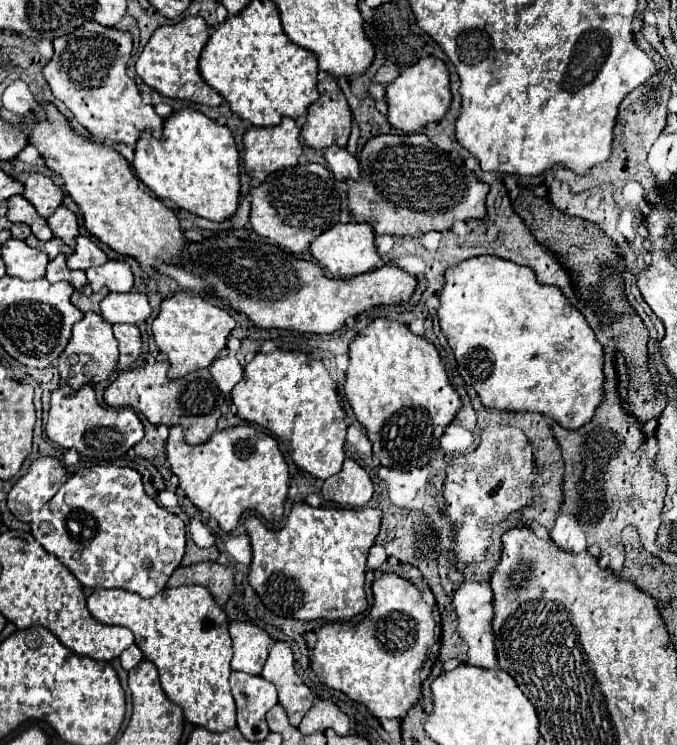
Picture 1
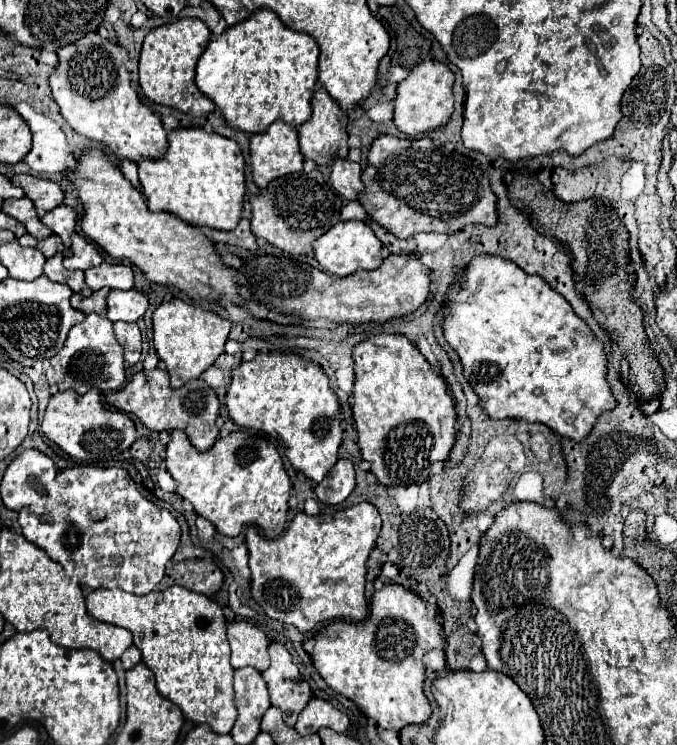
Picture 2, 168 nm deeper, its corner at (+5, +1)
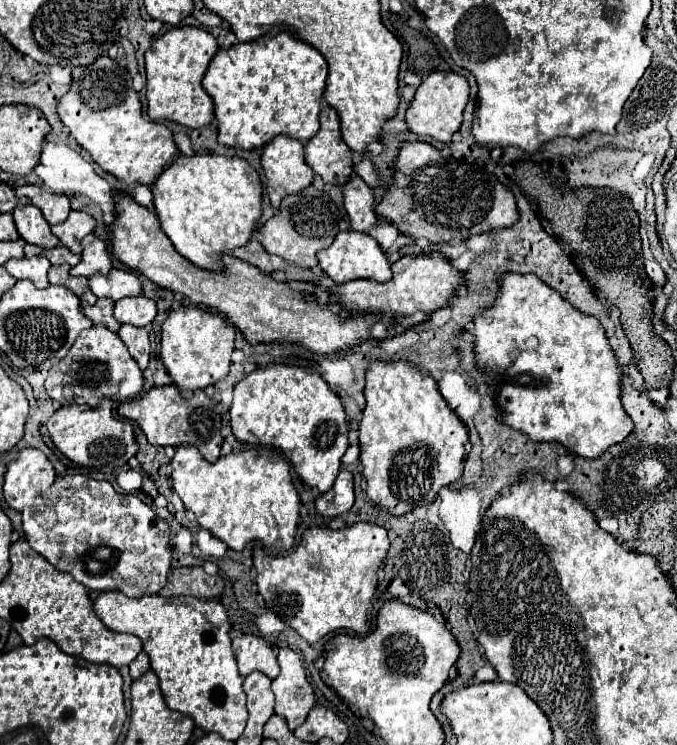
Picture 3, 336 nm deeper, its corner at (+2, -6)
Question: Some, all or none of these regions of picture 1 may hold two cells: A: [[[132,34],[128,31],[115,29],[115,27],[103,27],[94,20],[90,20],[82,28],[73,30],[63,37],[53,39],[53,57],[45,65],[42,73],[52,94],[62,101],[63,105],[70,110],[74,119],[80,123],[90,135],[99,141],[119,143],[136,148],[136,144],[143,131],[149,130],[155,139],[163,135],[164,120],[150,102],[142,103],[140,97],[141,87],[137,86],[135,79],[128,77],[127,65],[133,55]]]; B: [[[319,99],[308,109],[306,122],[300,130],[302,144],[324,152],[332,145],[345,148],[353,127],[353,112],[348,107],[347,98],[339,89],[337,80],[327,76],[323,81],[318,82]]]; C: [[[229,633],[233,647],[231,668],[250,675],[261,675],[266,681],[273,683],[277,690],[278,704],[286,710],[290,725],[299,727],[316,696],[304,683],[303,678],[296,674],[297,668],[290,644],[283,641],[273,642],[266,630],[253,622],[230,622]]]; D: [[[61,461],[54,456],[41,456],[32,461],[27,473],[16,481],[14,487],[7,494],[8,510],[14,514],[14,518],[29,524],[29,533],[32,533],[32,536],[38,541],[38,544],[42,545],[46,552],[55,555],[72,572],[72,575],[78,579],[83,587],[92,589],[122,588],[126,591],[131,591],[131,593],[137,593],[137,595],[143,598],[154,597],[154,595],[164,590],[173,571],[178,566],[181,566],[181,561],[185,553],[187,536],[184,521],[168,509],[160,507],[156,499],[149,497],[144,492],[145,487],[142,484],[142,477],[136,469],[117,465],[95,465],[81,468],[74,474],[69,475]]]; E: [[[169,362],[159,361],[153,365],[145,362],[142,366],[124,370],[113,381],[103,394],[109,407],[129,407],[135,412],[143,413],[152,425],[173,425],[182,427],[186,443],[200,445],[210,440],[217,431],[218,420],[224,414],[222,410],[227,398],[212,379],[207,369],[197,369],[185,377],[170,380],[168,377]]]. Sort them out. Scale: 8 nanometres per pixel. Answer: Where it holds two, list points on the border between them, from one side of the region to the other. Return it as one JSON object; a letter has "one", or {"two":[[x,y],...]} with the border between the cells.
{"A":"one","B":"one","C":{"two":[[273,642],[268,648],[268,654],[261,674]]},"D":{"two":[[69,475],[61,487],[31,513],[29,523]]},"E":"one"}

